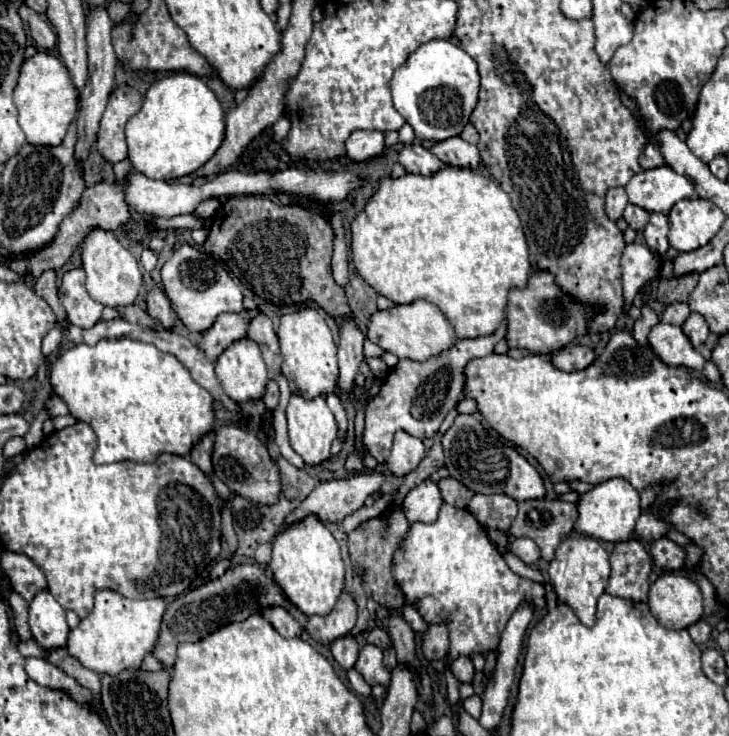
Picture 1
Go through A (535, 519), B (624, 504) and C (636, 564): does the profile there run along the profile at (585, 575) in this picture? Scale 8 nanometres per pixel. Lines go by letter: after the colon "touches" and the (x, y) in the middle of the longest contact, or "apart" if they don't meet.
A: touches (558, 545)
B: touches (587, 535)
C: touches (610, 574)

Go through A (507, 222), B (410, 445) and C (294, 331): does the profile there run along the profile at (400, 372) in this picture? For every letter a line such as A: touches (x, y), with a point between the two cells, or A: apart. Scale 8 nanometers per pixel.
A: touches (482, 336)
B: touches (409, 435)
C: apart

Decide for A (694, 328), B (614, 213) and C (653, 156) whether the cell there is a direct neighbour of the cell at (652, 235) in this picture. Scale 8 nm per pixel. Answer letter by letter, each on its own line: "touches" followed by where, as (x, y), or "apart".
A: apart
B: apart
C: apart

